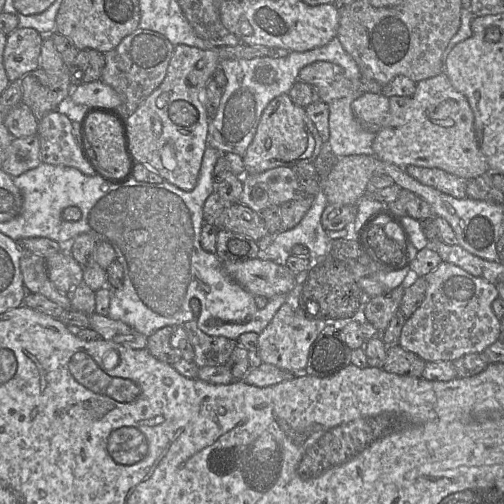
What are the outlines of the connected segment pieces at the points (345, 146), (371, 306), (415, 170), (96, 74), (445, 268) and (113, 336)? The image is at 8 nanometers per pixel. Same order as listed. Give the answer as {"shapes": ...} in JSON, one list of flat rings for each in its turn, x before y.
{"shapes":[[[352,93,328,104,329,144,337,157,374,155,372,143,376,134,367,130,352,111,353,101,363,93]],[[398,286,383,295,370,298,364,306,364,319,382,334,399,309,403,294,404,286]],[[409,165,405,170,407,174,415,180,442,193,457,199,464,199,467,197,467,179,450,174,438,168]],[[84,49,78,52,68,71,72,88,101,80,106,56,95,49]],[[444,261,422,277,427,281,425,299,404,323,399,340,399,345,403,349,415,353,425,362,454,361,466,354,482,353,501,337,500,320,495,316,491,306,499,297,494,284]],[[97,313,89,315,90,327,108,341,133,349,147,347,148,337,120,320,111,319]]]}

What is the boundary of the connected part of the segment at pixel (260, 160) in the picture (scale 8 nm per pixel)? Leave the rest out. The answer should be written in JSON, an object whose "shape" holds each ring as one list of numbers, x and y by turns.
{"shape":[[282,94,274,98,261,115,255,136,243,156,245,173,257,174,276,167,313,164,322,143,305,109,294,104,288,94]]}

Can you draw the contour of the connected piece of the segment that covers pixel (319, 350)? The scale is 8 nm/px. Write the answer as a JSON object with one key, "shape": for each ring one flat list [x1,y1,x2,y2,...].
{"shape":[[333,326,324,328,312,343,303,373,330,377,351,364,351,349,343,341,341,331]]}

